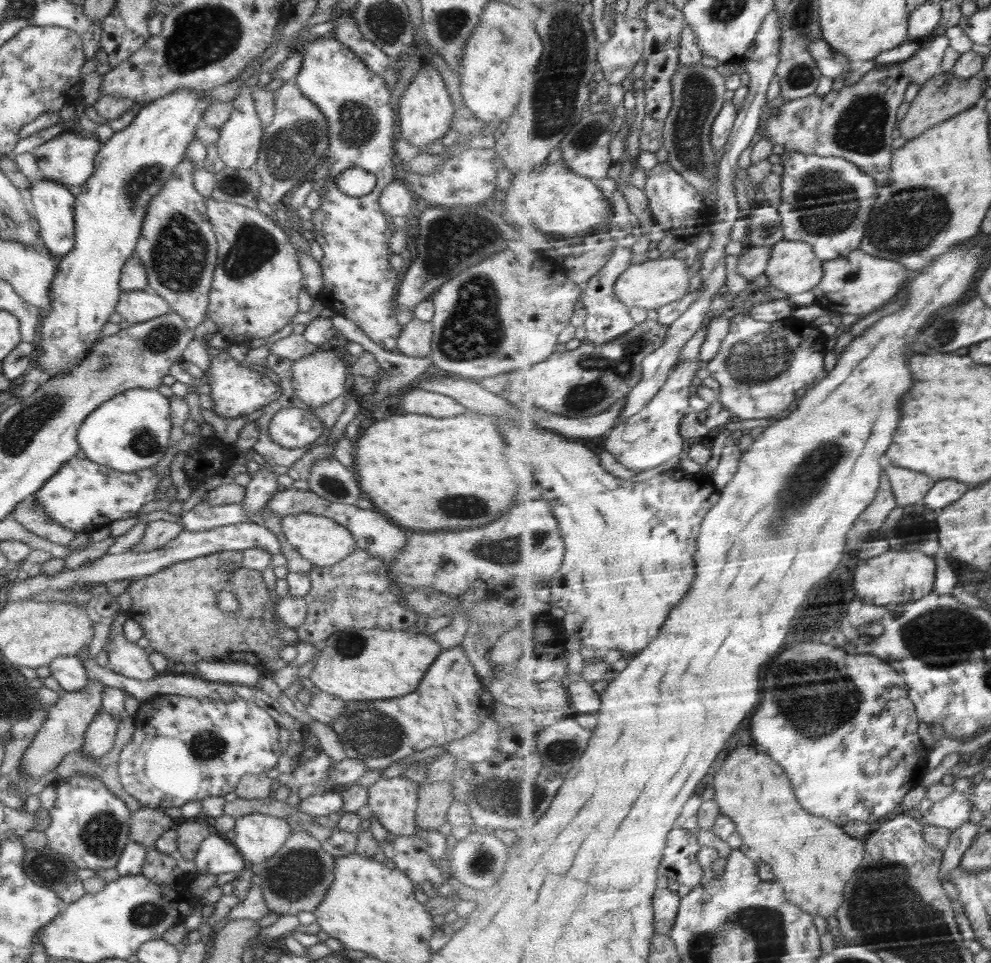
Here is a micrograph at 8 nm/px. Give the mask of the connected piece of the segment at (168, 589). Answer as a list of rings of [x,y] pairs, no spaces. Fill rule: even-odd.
[[[223,551],[208,556],[175,562],[160,572],[134,579],[127,588],[132,596],[132,606],[127,611],[130,618],[134,619],[142,627],[144,638],[148,638],[149,644],[156,652],[160,652],[167,659],[175,663],[187,663],[203,661],[204,658],[213,658],[214,661],[237,661],[248,663],[258,668],[261,674],[272,674],[269,670],[269,660],[279,656],[279,650],[284,642],[278,635],[277,627],[285,626],[280,620],[278,626],[273,622],[273,609],[277,608],[271,602],[266,582],[262,578],[261,571],[243,567],[242,552]],[[231,560],[233,571],[225,573],[221,564]],[[229,590],[239,600],[238,610],[235,613],[226,614],[216,604],[217,592]]]

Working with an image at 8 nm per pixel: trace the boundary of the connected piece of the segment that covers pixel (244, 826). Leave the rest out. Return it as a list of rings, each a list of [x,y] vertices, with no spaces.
[[[254,813],[235,818],[234,846],[247,864],[272,858],[291,835],[286,819]]]

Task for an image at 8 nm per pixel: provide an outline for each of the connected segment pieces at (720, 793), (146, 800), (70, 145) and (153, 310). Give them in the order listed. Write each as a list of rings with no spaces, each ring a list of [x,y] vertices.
[[[740,746],[731,753],[715,776],[714,797],[720,803],[724,815],[737,822],[738,830],[744,837],[744,844],[751,848],[756,857],[771,866],[776,881],[780,881],[786,890],[788,901],[800,906],[804,912],[825,919],[838,916],[844,905],[844,893],[856,870],[863,866],[867,858],[867,844],[864,838],[850,836],[843,826],[829,818],[820,818],[810,814],[796,798],[791,778],[783,765],[778,764],[771,754],[762,752],[757,746]]]
[[[157,694],[148,698],[144,702],[140,702],[140,706],[133,717],[134,733],[132,740],[128,742],[119,754],[118,772],[121,785],[124,788],[125,795],[130,795],[140,801],[144,807],[164,810],[172,808],[172,806],[180,807],[187,802],[199,801],[209,796],[224,797],[228,792],[232,792],[239,783],[242,776],[248,774],[266,773],[278,764],[281,755],[281,746],[279,745],[280,726],[257,704],[244,699],[234,699],[224,702],[223,700],[212,700],[211,698],[194,698],[192,696],[180,696],[179,694]]]
[[[64,132],[52,140],[39,144],[32,152],[44,180],[72,186],[84,186],[94,172],[94,159],[102,142],[98,138],[83,138],[74,133]]]
[[[147,289],[144,291],[123,291],[119,296],[115,312],[120,314],[123,321],[135,324],[168,314],[172,310],[161,296]]]

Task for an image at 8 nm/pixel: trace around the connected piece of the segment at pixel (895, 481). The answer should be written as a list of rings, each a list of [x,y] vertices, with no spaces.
[[[889,466],[887,474],[890,477],[899,506],[908,506],[924,502],[928,493],[936,486],[936,478],[900,466]]]

